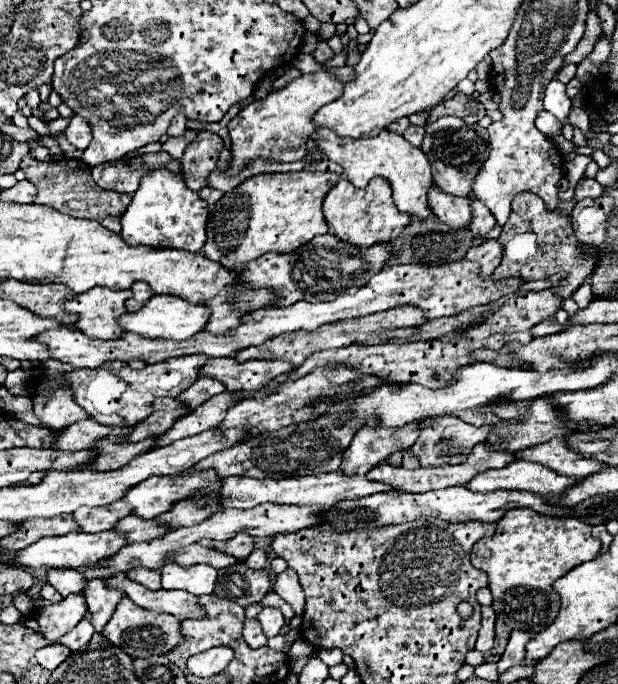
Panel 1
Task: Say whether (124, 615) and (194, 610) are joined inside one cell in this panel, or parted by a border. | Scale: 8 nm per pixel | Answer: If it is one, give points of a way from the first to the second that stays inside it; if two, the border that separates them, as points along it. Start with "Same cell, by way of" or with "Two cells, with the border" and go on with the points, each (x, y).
Two cells, with the border (125, 596), (128, 596), (136, 605), (144, 609), (169, 613), (181, 621)

